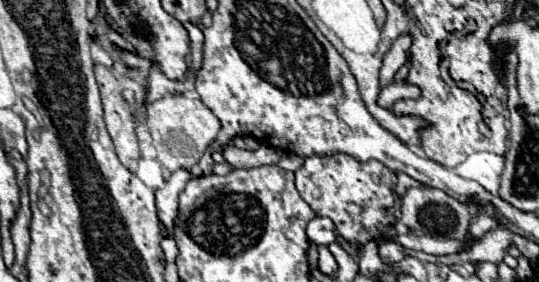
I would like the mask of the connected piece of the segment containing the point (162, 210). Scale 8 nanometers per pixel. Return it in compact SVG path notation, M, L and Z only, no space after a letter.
M176 170L168 180L166 184L156 190L156 208L158 208L158 218L166 224L166 228L172 232L172 224L174 224L174 218L178 214L178 196L180 192L184 190L186 182L192 178L192 172L190 170Z

